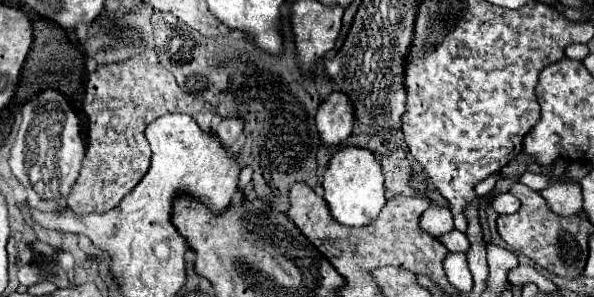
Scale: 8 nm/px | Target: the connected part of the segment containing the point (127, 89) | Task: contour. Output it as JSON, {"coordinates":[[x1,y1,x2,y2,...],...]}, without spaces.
{"coordinates":[[145,50,123,62,97,66,87,82,83,110,89,118,89,142,83,168,69,192,69,208,77,214,105,214,141,182,149,170,152,155,145,128,153,120,163,114,185,112,193,116,203,130,211,130,211,118,215,114,209,102,177,86,175,76,161,66,155,50]]}

